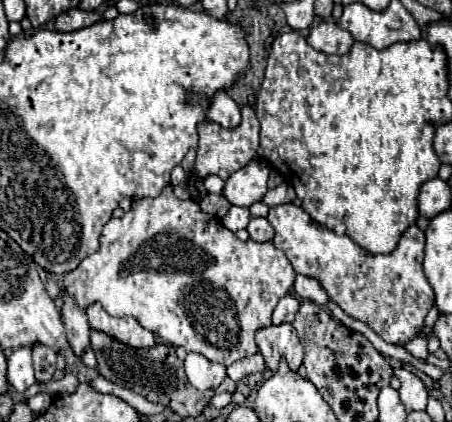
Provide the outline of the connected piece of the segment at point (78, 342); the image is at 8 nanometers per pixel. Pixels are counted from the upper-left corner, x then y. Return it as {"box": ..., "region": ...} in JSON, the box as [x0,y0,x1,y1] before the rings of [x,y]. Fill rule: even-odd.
{"box":[61,293,89,357],"region":[[[63,293],[63,307],[61,307],[61,315],[63,315],[63,323],[65,323],[65,331],[69,333],[69,341],[73,345],[73,351],[77,357],[83,355],[85,347],[89,345],[89,323],[87,323],[87,315],[83,309],[77,307],[75,299],[69,293]]]}

